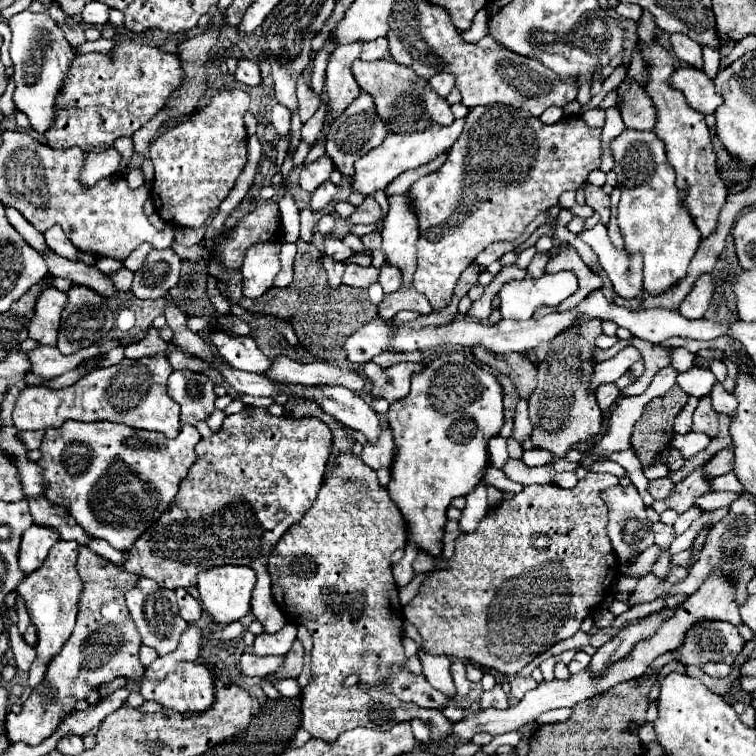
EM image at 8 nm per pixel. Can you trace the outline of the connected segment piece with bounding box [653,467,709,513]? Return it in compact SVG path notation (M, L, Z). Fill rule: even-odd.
M701 467L697 471L693 471L687 479L683 479L681 483L675 485L673 495L665 501L655 501L653 509L657 513L663 513L665 509L671 509L673 505L679 505L679 513L683 513L685 509L689 509L697 497L701 497L703 493L709 491L709 479L703 477Z

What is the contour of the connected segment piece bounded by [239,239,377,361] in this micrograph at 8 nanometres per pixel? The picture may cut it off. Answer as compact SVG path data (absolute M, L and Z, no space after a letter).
M299 239L295 263L299 263L299 271L295 271L295 277L289 287L283 289L271 287L259 299L241 297L239 305L247 311L279 315L293 321L293 331L297 333L301 345L313 357L325 361L343 361L345 359L343 341L351 333L355 333L361 325L365 325L369 319L373 319L377 315L377 307L369 301L367 289L353 289L353 287L331 289L327 285L327 273L321 265L321 251L315 245Z

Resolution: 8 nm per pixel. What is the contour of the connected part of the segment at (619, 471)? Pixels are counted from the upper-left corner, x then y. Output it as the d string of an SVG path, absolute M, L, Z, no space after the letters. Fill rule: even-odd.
M603 461L603 463L593 463L593 467L591 467L591 471L603 471L603 473L613 473L613 475L617 475L617 477L625 477L627 475L627 471L619 465L619 463L615 463L615 461Z

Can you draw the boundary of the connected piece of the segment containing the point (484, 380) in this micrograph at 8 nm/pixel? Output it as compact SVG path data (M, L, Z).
M443 353L425 363L421 373L411 377L411 391L405 399L395 401L387 413L389 427L395 437L395 459L391 467L389 497L395 501L407 523L407 539L431 555L441 551L441 533L447 523L445 509L451 499L469 495L483 479L489 465L489 439L503 427L503 387L499 381L463 353Z

